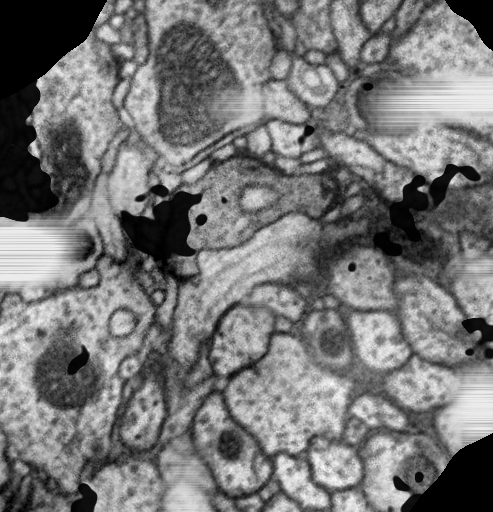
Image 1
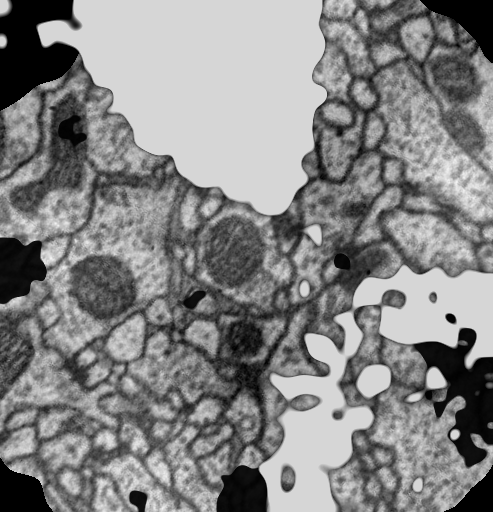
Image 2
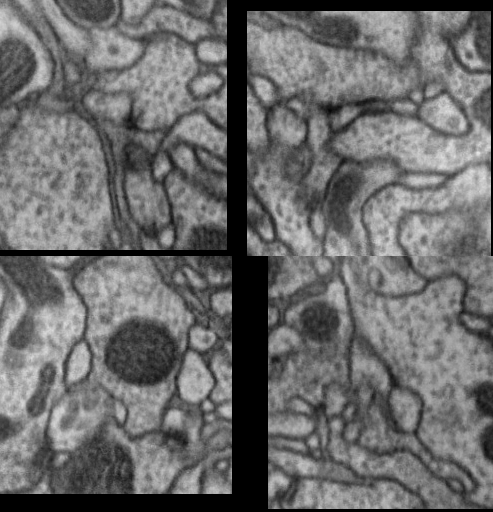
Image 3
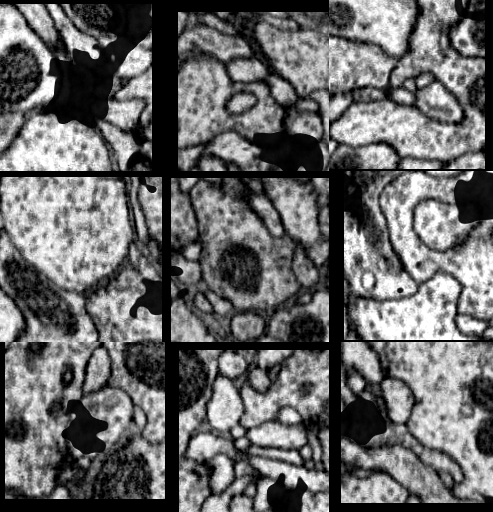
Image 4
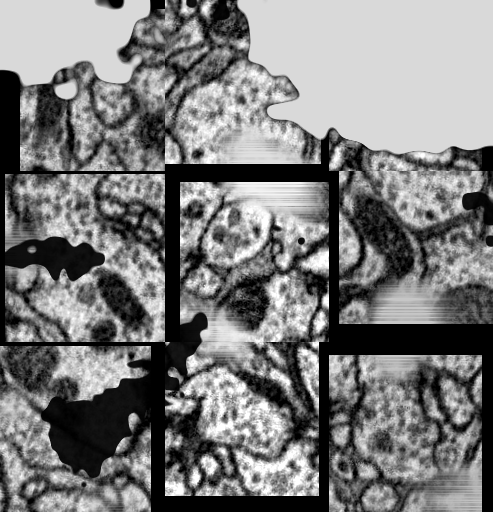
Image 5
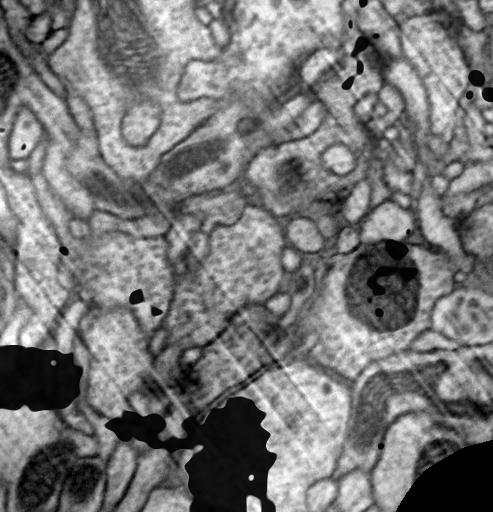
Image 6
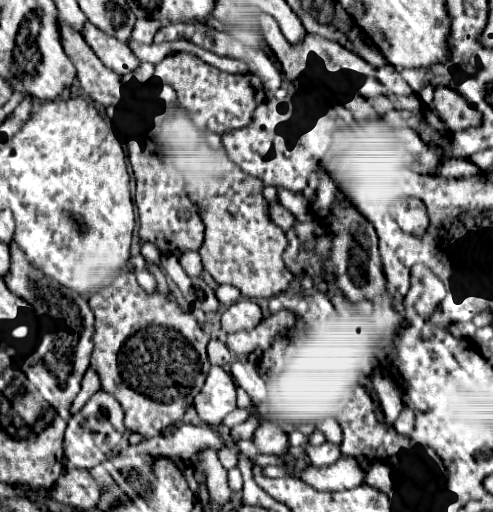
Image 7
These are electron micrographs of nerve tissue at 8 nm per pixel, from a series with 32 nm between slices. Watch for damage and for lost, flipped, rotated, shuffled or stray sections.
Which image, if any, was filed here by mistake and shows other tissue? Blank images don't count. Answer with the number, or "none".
1

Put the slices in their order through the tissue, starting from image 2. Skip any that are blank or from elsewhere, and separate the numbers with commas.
2, 3, 4, 5, 6, 7

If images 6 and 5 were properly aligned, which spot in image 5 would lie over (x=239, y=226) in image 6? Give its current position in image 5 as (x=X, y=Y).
(x=428, y=453)

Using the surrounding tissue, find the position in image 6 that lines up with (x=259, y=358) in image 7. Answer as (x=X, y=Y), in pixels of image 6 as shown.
(x=333, y=201)

